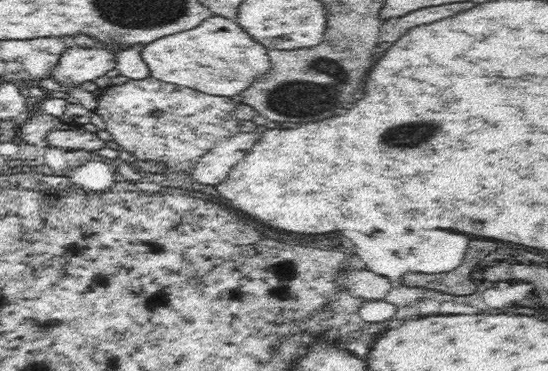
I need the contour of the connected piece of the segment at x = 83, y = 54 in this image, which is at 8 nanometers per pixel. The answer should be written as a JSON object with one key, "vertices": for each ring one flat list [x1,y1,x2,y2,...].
{"vertices":[[66,48,58,63,49,73,52,81,65,87,65,92,74,97,85,109,97,109,98,103,92,92,82,89,82,83,96,81,115,68,116,53,102,48]]}

